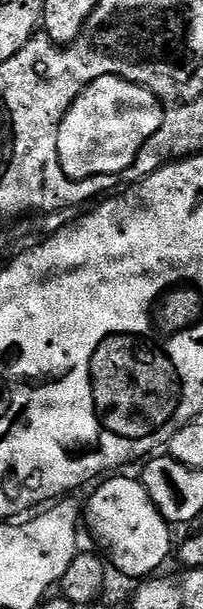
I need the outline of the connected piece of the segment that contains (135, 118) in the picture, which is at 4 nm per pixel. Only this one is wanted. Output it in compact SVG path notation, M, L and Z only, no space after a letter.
M115 75L99 77L78 95L77 101L68 109L59 126L57 147L61 167L65 175L75 181L101 174L117 174L132 165L141 148L162 123L163 105L150 88L138 86Z

